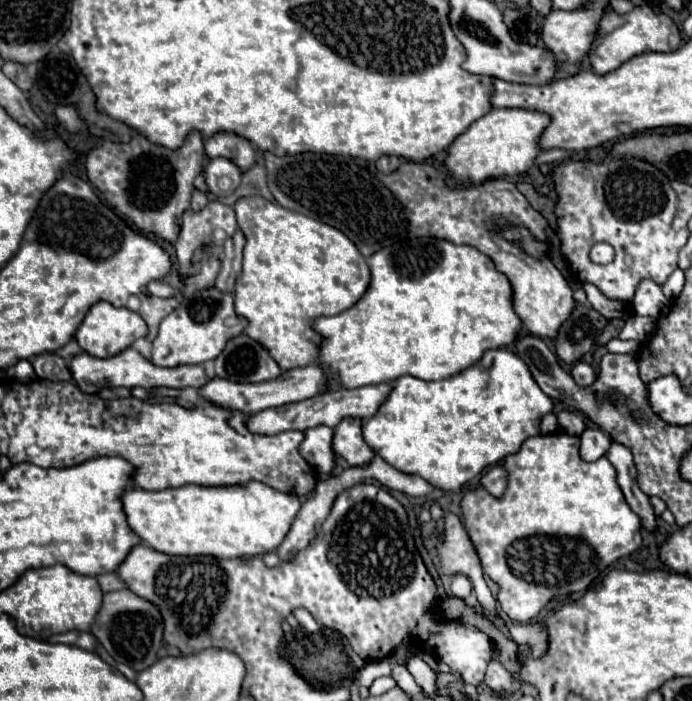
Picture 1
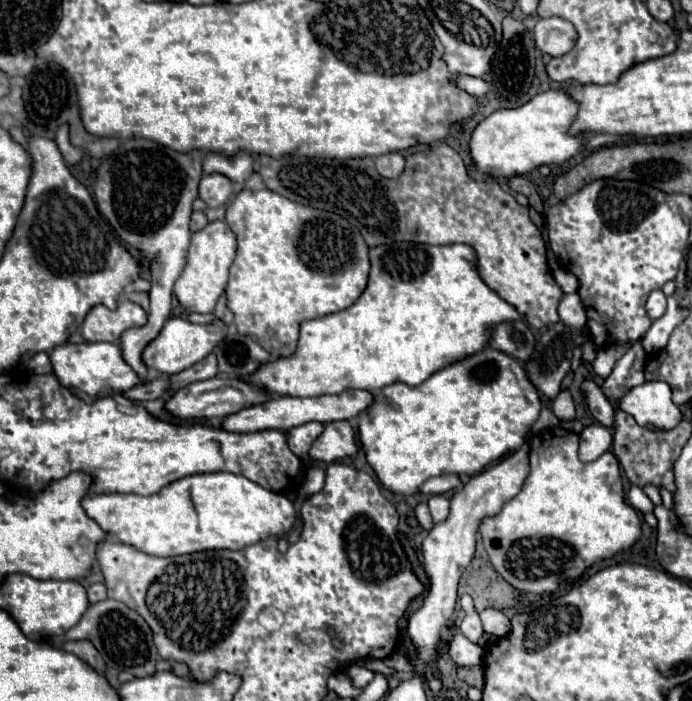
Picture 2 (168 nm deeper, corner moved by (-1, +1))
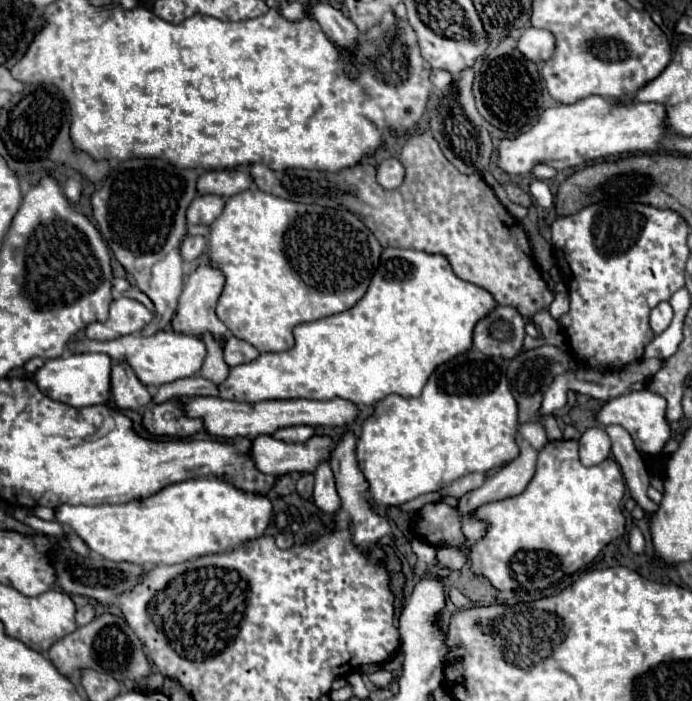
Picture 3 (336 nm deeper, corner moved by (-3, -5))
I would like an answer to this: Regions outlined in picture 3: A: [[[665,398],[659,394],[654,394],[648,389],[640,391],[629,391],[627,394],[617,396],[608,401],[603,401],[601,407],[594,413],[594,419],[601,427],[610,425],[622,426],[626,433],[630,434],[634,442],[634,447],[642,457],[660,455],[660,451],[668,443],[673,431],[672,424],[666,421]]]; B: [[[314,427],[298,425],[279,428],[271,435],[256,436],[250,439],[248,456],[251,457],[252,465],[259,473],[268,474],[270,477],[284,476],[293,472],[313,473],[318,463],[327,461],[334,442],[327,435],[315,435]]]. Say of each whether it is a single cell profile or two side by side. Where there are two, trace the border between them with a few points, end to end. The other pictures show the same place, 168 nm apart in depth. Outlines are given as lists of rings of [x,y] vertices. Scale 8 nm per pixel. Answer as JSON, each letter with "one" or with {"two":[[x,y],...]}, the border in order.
{"A":"one","B":{"two":[[315,435],[299,442],[288,442],[271,436]]}}

